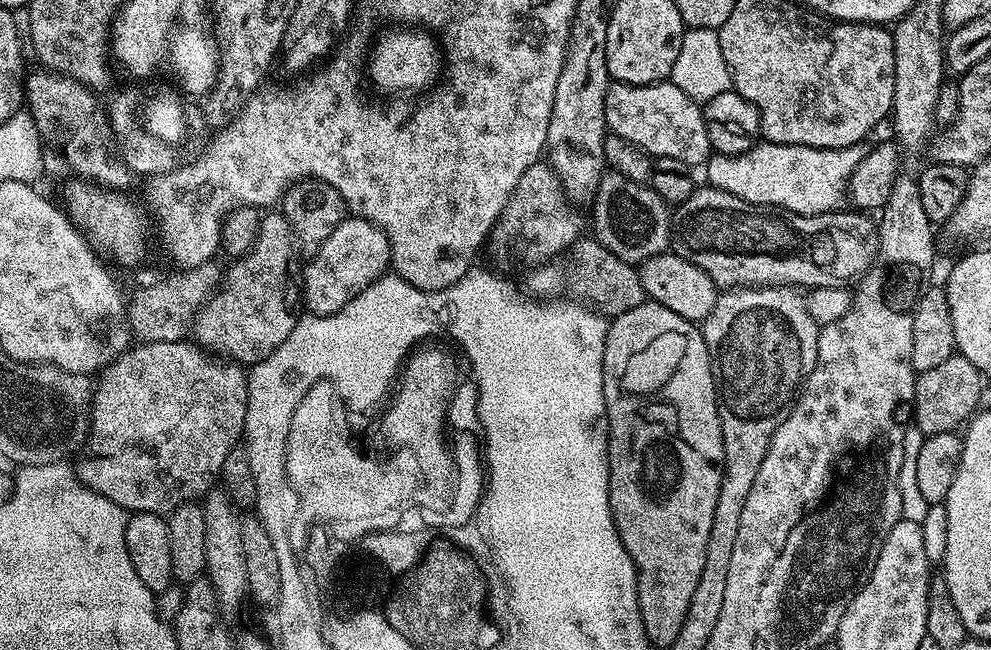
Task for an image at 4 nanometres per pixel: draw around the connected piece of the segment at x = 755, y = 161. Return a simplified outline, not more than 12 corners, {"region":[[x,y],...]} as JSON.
{"region":[[757,142],[707,183],[794,216],[833,211],[864,153]]}

